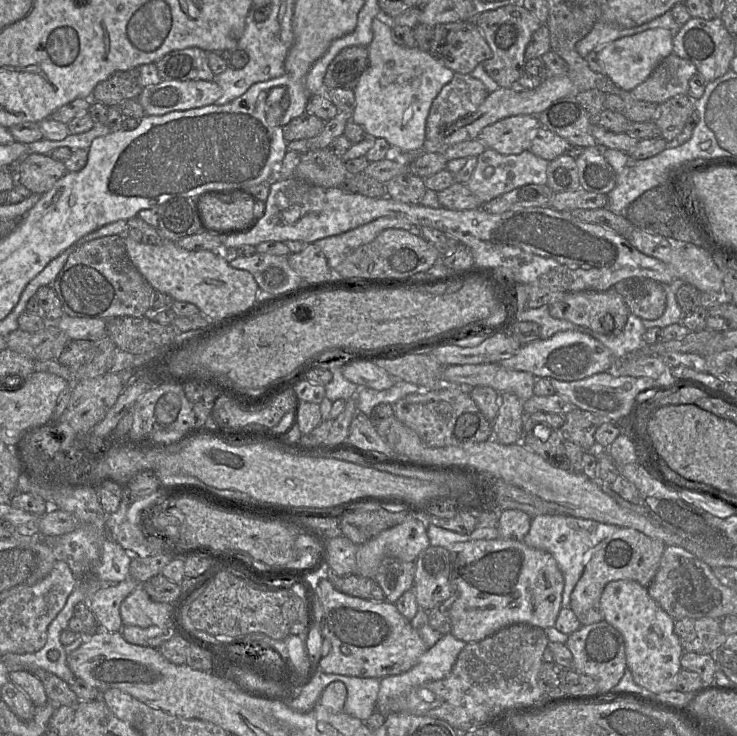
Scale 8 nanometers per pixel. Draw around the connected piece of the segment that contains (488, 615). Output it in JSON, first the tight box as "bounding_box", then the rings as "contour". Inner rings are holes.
{"bounding_box":[446,538,564,644],"contour":[[[501,538],[458,542],[446,548],[451,555],[450,583],[457,593],[450,609],[455,638],[467,644],[479,642],[517,623],[543,629],[555,626],[562,608],[564,577],[549,552]]]}

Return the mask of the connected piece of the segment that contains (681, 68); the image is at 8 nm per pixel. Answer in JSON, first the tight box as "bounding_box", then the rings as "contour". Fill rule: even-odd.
{"bounding_box":[631,53,696,104],"contour":[[[671,53],[631,93],[640,101],[661,104],[674,96],[686,95],[689,80],[696,73],[694,63]]]}

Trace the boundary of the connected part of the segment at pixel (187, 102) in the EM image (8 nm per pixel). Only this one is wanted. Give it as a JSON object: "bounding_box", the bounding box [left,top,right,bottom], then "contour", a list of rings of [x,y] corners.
{"bounding_box":[138,80,221,115],"contour":[[[162,80],[144,87],[138,100],[147,115],[164,115],[215,104],[221,95],[213,80]]]}

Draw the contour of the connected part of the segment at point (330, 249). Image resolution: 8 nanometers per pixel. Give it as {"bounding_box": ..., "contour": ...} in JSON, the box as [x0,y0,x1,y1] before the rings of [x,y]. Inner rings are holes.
{"bounding_box":[312,217,424,270],"contour":[[[379,217],[341,234],[316,240],[312,244],[323,251],[329,267],[334,270],[349,253],[370,243],[385,229],[404,229],[414,235],[420,235],[420,228],[422,227],[424,226],[416,226],[408,220]]]}

